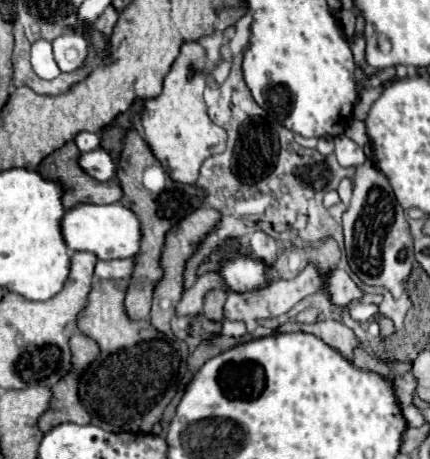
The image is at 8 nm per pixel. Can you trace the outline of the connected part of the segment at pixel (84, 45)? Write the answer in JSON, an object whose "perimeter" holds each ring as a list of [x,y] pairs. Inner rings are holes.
{"perimeter":[[[63,34],[53,40],[55,62],[61,72],[73,72],[87,64],[89,58],[89,42],[81,34]]]}

